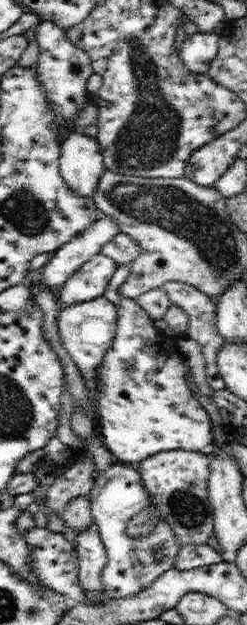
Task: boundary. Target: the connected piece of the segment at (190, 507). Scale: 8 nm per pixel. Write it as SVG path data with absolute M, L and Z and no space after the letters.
M172 450L171 452L158 452L137 465L140 472L144 487L146 487L150 495L152 505L150 512L138 513L128 522L126 533L128 537L142 538L148 537L154 531L154 523L158 521L158 517L164 517L164 521L172 527L174 535L176 535L176 543L180 548L184 545L206 545L208 539L214 536L214 516L212 504L208 496L208 480L210 475L210 460L207 451L188 451L188 450Z

